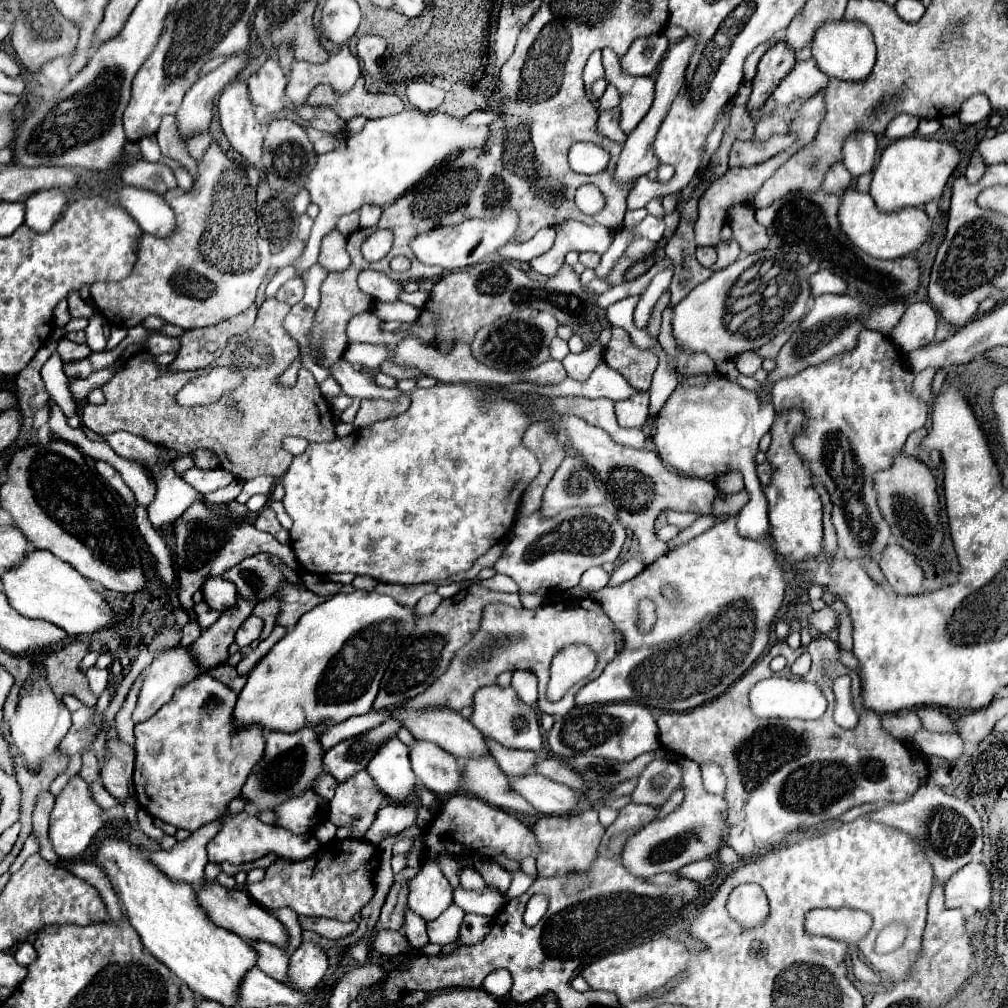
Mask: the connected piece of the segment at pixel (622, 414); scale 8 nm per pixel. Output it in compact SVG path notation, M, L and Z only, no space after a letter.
M636 393L634 397L616 403L616 417L622 427L642 429L648 419L648 393Z

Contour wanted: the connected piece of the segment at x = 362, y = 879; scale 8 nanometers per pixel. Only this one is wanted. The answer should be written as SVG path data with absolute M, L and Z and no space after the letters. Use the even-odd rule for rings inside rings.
M334 839L326 845L320 847L320 851L316 851L316 855L306 857L302 861L288 861L288 859L278 859L274 861L268 869L266 869L266 877L260 883L254 883L248 887L248 891L252 893L254 901L270 911L288 905L292 907L296 913L302 915L324 915L324 917L332 917L338 921L352 921L354 913L360 911L374 895L374 873L378 867L378 849L374 845L370 845L368 841L356 841L356 839Z

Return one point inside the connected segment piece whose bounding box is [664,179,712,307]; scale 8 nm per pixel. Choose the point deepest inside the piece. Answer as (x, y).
(688, 272)

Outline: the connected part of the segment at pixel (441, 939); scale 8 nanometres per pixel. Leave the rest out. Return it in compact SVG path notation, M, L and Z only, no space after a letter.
M450 905L438 919L428 921L430 943L440 943L440 945L454 943L458 939L458 931L460 931L464 915L466 913L460 907Z

